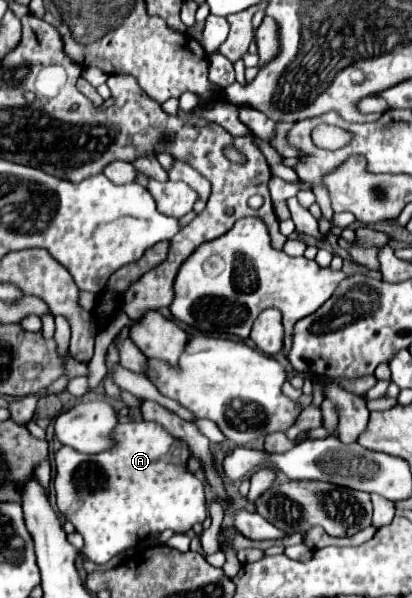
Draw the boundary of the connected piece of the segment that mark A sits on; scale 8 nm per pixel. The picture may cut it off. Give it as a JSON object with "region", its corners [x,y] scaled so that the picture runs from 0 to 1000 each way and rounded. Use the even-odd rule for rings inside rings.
{"region":[[[337,704],[337,707],[289,707],[284,711],[284,747],[265,751],[265,754],[250,754],[250,758],[235,758],[235,761],[206,761],[206,758],[192,758],[192,754],[177,754],[172,747],[148,747],[138,758],[133,758],[133,821],[138,821],[138,848],[148,855],[148,861],[172,871],[182,878],[182,885],[197,891],[206,911],[197,918],[197,928],[211,935],[211,938],[226,938],[235,945],[250,945],[260,941],[265,935],[274,935],[279,928],[328,915],[333,908],[342,908],[352,901],[352,895],[386,895],[391,888],[400,885],[415,885],[425,891],[454,891],[464,888],[464,881],[473,875],[493,875],[493,868],[502,865],[502,838],[498,838],[498,814],[493,808],[454,784],[454,771],[464,768],[464,751],[454,741],[439,741],[434,734],[425,734],[400,714],[391,714],[391,707],[371,707],[371,704]]]}

